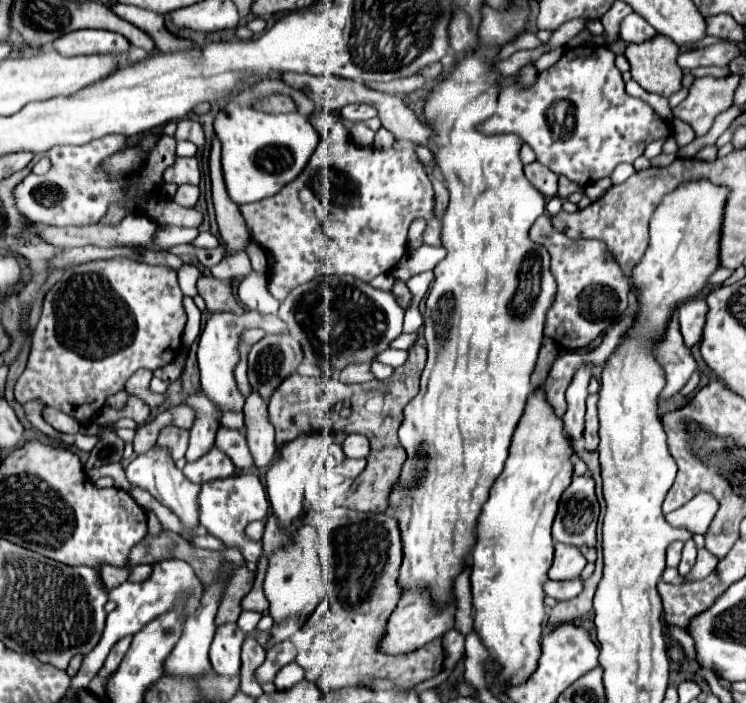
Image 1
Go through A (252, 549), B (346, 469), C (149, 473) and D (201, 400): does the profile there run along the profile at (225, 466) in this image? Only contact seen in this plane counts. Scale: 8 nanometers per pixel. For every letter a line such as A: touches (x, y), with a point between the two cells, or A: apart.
A: touches (217, 478)
B: apart
C: touches (189, 479)
D: touches (202, 456)

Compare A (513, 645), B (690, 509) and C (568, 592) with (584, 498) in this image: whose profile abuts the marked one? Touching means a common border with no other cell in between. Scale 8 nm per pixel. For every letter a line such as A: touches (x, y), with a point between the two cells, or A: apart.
A: touches (557, 509)
B: apart
C: apart

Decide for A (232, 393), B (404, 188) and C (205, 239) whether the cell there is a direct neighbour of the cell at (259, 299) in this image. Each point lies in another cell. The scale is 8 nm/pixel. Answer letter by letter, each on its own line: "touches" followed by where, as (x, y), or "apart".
A: touches (259, 312)
B: touches (270, 292)
C: apart

